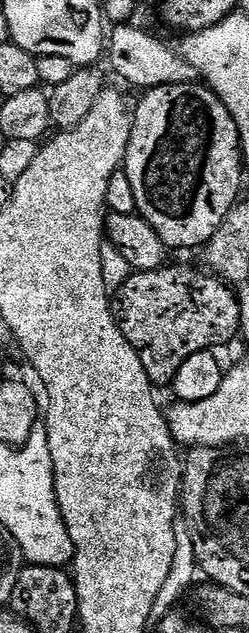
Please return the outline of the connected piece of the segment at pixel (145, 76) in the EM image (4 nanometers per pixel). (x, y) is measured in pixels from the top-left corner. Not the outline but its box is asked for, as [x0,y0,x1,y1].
[105,23,200,90]

